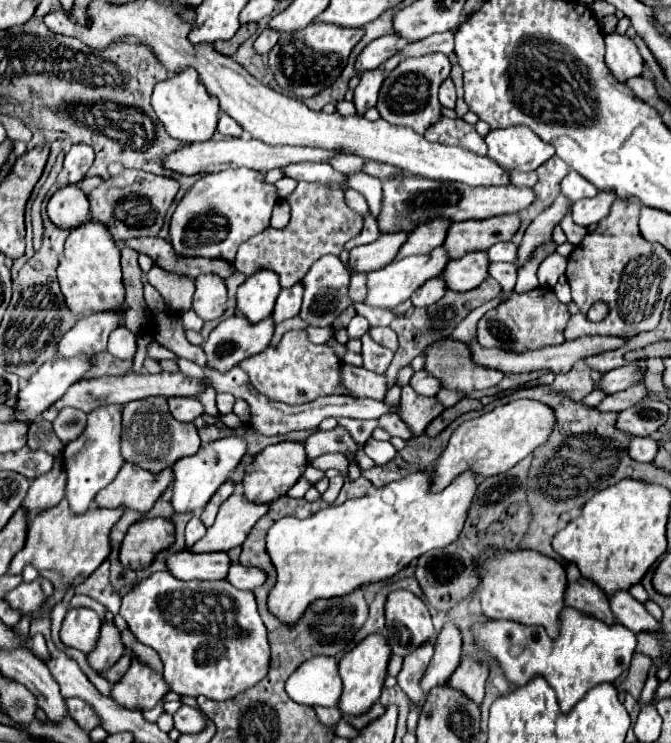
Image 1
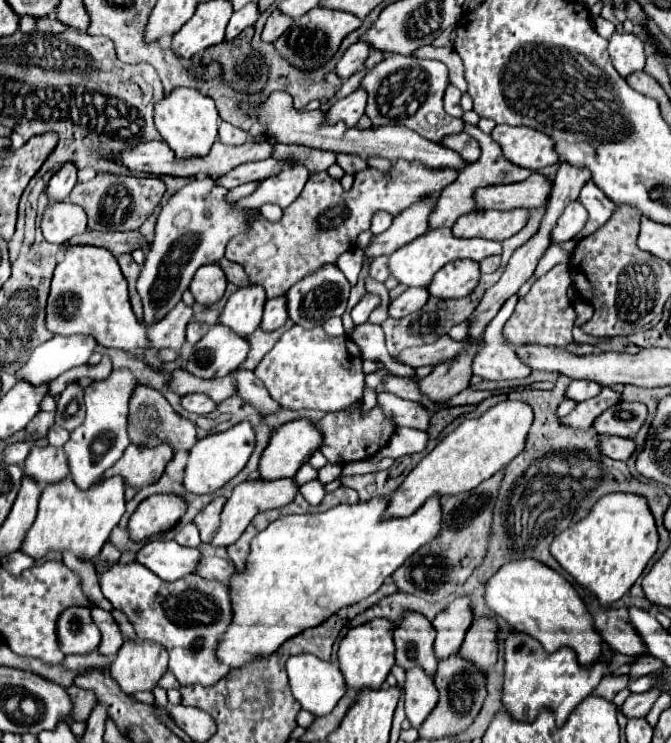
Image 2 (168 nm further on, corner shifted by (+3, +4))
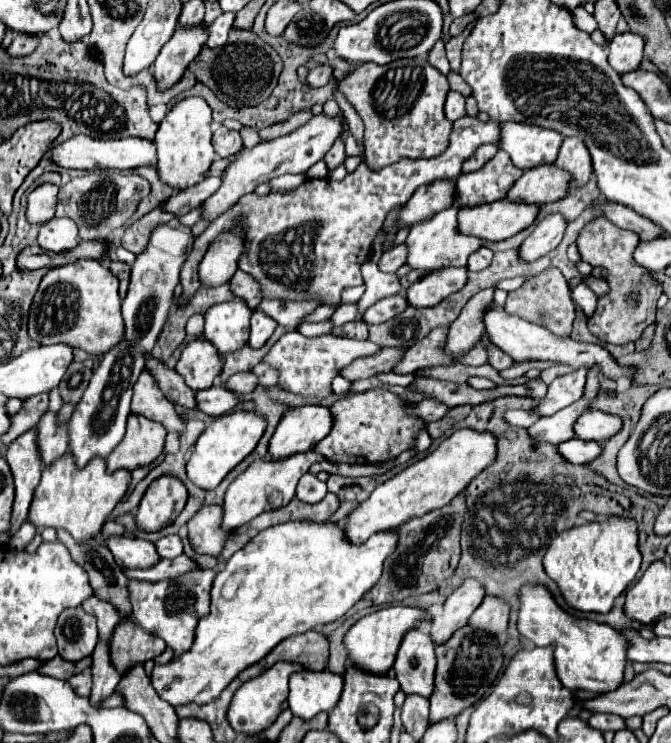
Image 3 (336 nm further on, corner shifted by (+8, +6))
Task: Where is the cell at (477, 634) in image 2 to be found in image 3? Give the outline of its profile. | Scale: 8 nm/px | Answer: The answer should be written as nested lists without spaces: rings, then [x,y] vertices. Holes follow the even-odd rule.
[[[484,598],[468,620],[472,630],[482,630],[484,634],[498,638],[508,628],[510,606],[498,598]]]

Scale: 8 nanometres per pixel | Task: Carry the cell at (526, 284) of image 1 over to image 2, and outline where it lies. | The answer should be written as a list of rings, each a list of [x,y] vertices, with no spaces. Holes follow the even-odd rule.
[[[511,296],[485,328],[483,348],[473,360],[473,374],[481,376],[483,380],[513,380],[527,378],[531,374],[531,368],[525,366],[515,354],[515,346],[509,346],[509,340],[503,336],[503,326],[513,314],[515,304],[517,296]]]

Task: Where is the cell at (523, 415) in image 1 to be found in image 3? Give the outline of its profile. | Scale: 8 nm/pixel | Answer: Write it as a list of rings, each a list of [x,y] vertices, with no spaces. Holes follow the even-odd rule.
[[[458,428],[452,436],[448,436],[434,452],[424,456],[422,460],[410,464],[384,484],[380,484],[368,500],[364,500],[354,512],[348,514],[346,534],[354,544],[366,542],[372,534],[382,530],[396,530],[404,522],[426,514],[428,510],[446,506],[456,494],[464,490],[484,468],[494,464],[496,460],[496,444],[498,436],[484,430]]]

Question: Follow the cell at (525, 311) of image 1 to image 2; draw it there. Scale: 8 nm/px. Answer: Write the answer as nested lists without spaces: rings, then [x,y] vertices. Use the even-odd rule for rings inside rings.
[[[557,264],[553,270],[549,270],[543,278],[539,278],[527,296],[519,298],[517,308],[513,316],[505,324],[505,336],[511,344],[527,344],[527,342],[537,342],[537,344],[547,344],[547,346],[559,346],[565,348],[567,344],[573,342],[571,328],[575,324],[575,308],[573,302],[567,296],[567,290],[571,286],[571,266],[569,264]]]

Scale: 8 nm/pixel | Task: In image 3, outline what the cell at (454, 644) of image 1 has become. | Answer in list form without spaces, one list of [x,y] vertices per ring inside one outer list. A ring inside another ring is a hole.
[[[462,582],[462,586],[456,588],[444,602],[442,614],[432,618],[430,638],[434,640],[434,644],[440,646],[440,642],[450,640],[452,634],[468,622],[470,614],[480,606],[482,598],[484,590],[480,590],[478,582]]]

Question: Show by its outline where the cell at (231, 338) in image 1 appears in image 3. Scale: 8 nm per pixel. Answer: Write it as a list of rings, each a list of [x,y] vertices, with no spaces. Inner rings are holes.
[[[196,338],[182,350],[176,370],[192,390],[204,390],[218,382],[222,366],[224,358],[216,352],[214,344],[206,338]]]

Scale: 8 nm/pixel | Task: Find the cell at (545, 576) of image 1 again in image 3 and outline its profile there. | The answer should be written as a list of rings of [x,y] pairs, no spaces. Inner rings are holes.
[[[526,582],[518,590],[518,630],[524,638],[532,640],[534,646],[550,646],[556,642],[556,672],[564,686],[570,690],[590,690],[590,692],[610,692],[622,684],[626,666],[626,642],[608,624],[598,624],[592,620],[578,620],[558,606],[552,592],[544,584]]]

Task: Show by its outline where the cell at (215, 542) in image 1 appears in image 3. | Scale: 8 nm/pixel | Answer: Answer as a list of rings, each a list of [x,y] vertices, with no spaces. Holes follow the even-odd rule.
[[[310,450],[310,452],[302,452],[302,454],[296,454],[296,456],[290,456],[288,460],[278,460],[278,462],[272,462],[272,460],[256,460],[252,462],[228,488],[226,492],[226,500],[224,500],[224,518],[222,518],[222,530],[224,532],[230,532],[230,530],[236,530],[238,526],[250,522],[252,518],[256,518],[258,514],[262,512],[268,512],[268,510],[276,510],[280,506],[286,506],[292,498],[294,498],[294,492],[296,492],[296,484],[300,480],[302,474],[308,472],[308,468],[314,464],[314,462],[322,462],[324,456]]]

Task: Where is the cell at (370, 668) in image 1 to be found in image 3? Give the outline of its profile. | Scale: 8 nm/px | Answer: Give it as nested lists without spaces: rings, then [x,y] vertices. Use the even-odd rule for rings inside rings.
[[[388,606],[360,618],[344,636],[344,646],[348,650],[350,662],[356,668],[362,668],[372,674],[386,674],[392,668],[392,662],[396,658],[400,638],[408,628],[414,628],[414,624],[422,618],[424,618],[424,612],[420,608],[410,608],[410,606]]]

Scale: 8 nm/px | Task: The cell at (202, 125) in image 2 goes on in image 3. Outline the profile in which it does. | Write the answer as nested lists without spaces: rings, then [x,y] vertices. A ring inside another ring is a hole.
[[[188,96],[180,102],[176,102],[166,118],[160,122],[156,132],[156,146],[158,146],[158,174],[162,182],[174,186],[174,188],[190,188],[204,180],[212,160],[214,160],[214,148],[210,144],[212,138],[212,108],[204,98]]]

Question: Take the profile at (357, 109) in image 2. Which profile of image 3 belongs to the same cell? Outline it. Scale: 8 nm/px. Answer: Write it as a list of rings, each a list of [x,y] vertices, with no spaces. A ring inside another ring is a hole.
[[[320,112],[320,114],[312,116],[310,122],[306,122],[304,126],[300,126],[298,130],[294,130],[294,132],[282,136],[282,138],[262,142],[256,148],[246,148],[224,170],[224,182],[222,182],[220,190],[216,194],[212,194],[212,198],[208,198],[202,204],[202,218],[208,218],[208,220],[218,218],[222,212],[226,212],[230,206],[234,206],[240,196],[254,192],[256,186],[260,186],[264,182],[270,182],[276,176],[304,174],[310,166],[314,166],[318,160],[322,160],[326,156],[326,152],[332,148],[332,144],[340,138],[342,124],[344,124],[342,116],[328,116],[328,114]]]

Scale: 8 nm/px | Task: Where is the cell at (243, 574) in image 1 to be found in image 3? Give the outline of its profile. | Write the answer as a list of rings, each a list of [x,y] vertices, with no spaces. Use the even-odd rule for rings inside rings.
[[[182,554],[180,558],[174,560],[160,560],[158,566],[152,566],[148,570],[124,570],[124,574],[128,578],[140,578],[140,580],[148,580],[148,582],[158,582],[158,580],[168,580],[168,578],[178,578],[190,570],[196,570],[198,562],[192,560],[190,556]]]

